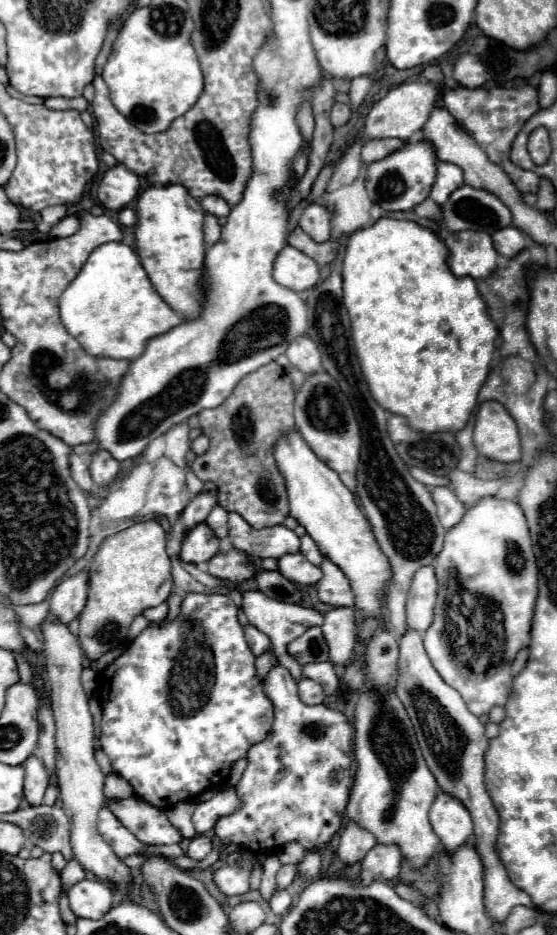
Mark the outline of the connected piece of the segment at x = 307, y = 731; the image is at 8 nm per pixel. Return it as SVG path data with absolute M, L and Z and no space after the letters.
M275 664L269 670L263 680L263 690L273 704L273 726L263 742L257 742L249 748L247 768L237 784L243 806L231 816L223 816L215 824L215 834L221 838L221 842L241 844L241 848L255 854L277 854L289 840L299 840L307 850L315 850L319 846L325 846L343 824L343 812L353 784L349 770L353 726L339 710L331 710L325 704L303 704L297 694L297 682L281 664Z

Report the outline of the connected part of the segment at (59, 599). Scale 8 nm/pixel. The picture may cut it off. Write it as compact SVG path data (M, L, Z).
M83 570L75 576L63 578L53 594L51 594L51 616L63 620L65 624L71 622L75 616L81 614L89 592L89 574Z

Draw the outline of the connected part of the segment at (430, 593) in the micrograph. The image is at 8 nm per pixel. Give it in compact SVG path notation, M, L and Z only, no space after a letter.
M423 566L411 582L407 598L407 626L425 632L433 622L433 606L437 600L437 578L433 566Z

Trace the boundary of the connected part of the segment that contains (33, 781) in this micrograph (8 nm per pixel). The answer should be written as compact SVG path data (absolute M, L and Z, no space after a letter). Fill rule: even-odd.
M29 756L23 768L25 768L25 800L31 806L39 806L43 804L43 794L49 786L49 774L37 756Z

